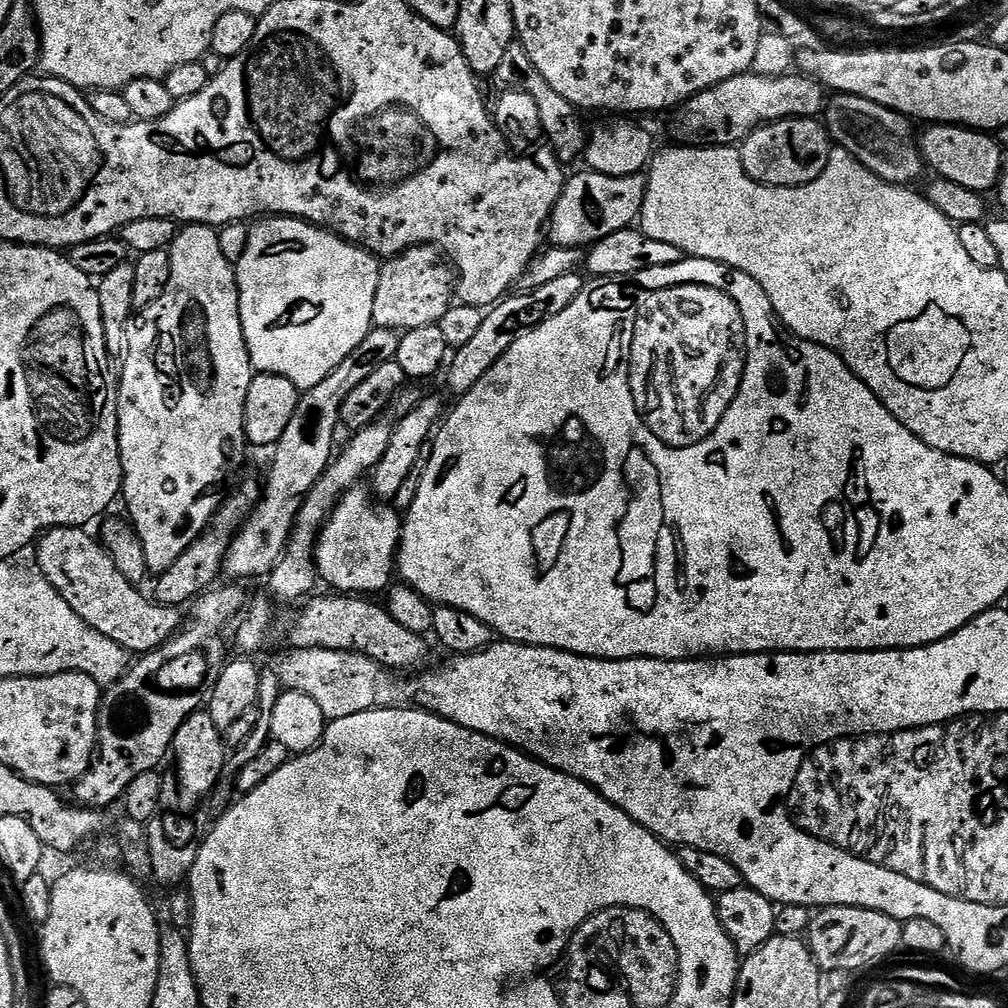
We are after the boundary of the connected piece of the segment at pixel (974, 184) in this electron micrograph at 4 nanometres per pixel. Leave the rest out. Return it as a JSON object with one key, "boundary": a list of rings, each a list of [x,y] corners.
{"boundary":[[[933,124],[925,129],[924,136],[922,132],[918,140],[920,152],[925,165],[931,171],[933,168],[939,179],[958,182],[958,186],[981,194],[988,194],[999,185],[1000,167],[1006,162],[1006,156],[1000,153],[1001,145],[989,133],[959,124]]]}

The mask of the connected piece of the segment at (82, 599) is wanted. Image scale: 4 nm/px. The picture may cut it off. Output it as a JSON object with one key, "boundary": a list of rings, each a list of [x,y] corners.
{"boundary":[[[83,527],[52,528],[39,537],[35,548],[37,564],[35,567],[38,569],[39,575],[46,577],[50,586],[54,586],[54,590],[58,590],[58,594],[62,594],[62,598],[66,598],[66,602],[70,602],[70,610],[74,610],[74,614],[78,614],[78,618],[82,618],[82,622],[86,622],[86,626],[98,630],[98,634],[110,638],[110,642],[122,646],[129,654],[152,652],[155,648],[160,648],[168,643],[177,632],[181,631],[181,609],[176,606],[155,603],[149,597],[148,601],[140,593],[141,589],[130,583],[122,574],[122,570],[118,570],[118,566],[114,566],[114,558],[110,558],[110,554],[104,549],[99,539],[93,533],[91,536]]]}

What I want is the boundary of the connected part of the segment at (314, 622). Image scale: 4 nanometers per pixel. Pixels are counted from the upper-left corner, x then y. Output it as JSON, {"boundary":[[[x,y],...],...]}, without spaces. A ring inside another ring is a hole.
{"boundary":[[[328,594],[325,600],[312,598],[292,620],[288,628],[288,640],[293,649],[325,648],[343,652],[361,652],[383,664],[385,669],[397,668],[408,672],[411,668],[423,669],[429,663],[428,644],[423,635],[396,622],[387,607],[371,604],[371,599],[356,594]]]}

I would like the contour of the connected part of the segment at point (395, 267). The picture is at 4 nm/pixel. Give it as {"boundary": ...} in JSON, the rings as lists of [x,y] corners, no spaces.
{"boundary":[[[417,244],[393,256],[381,267],[378,294],[374,294],[373,325],[407,330],[440,324],[454,300],[454,268],[439,248]]]}

